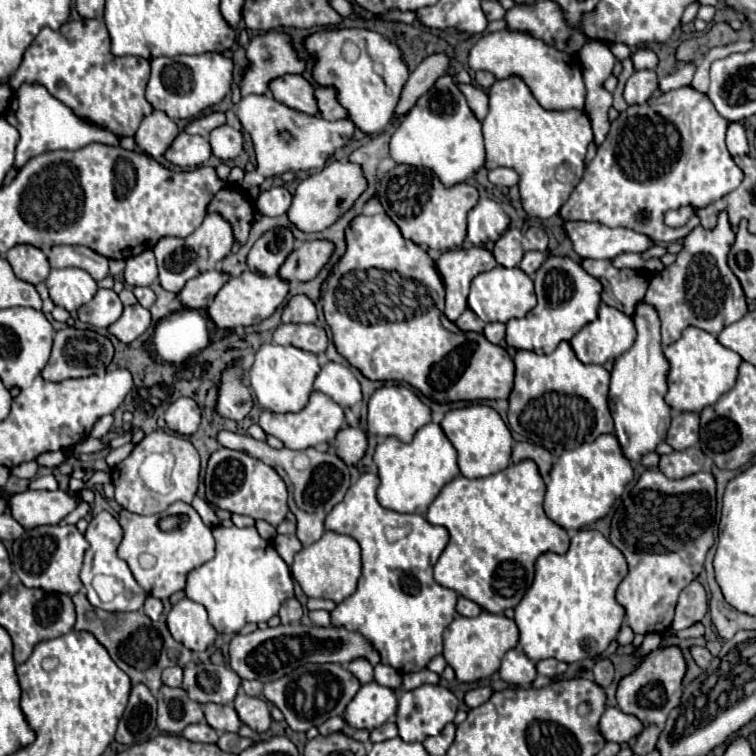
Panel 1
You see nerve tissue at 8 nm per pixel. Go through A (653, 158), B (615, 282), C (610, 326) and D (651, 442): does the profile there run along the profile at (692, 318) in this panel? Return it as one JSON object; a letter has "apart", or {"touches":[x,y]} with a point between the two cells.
{"A":{"touches":[690,231]},"B":{"touches":[647,288]},"C":"apart","D":{"touches":[660,320]}}

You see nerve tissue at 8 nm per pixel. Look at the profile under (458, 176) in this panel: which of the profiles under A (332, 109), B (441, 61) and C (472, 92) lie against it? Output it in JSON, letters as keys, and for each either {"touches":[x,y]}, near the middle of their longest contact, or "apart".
{"A":"apart","B":{"touches":[424,93]},"C":{"touches":[468,103]}}

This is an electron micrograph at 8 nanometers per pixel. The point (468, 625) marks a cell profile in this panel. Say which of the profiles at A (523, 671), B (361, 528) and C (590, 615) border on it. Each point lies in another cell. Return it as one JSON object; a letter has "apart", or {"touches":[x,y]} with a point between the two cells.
{"A":{"touches":[503,656]},"B":{"touches":[443,632]},"C":{"touches":[518,631]}}

